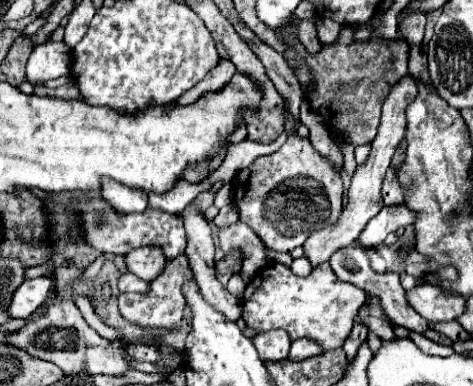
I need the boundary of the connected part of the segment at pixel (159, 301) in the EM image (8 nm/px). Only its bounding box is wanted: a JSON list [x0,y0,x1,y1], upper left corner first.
[118,254,194,330]

